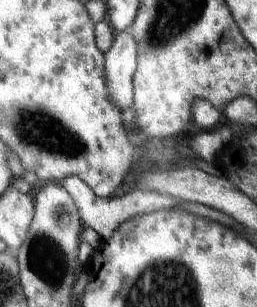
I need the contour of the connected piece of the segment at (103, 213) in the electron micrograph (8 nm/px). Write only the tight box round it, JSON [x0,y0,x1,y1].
[58,175,182,240]

